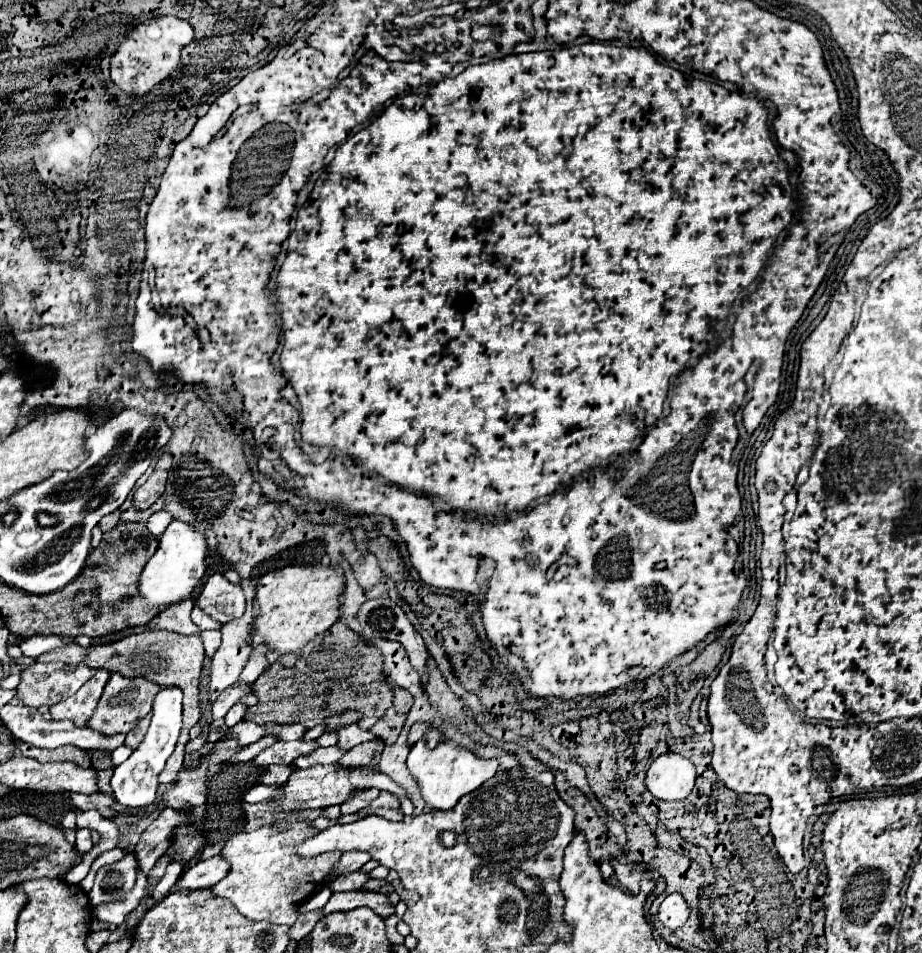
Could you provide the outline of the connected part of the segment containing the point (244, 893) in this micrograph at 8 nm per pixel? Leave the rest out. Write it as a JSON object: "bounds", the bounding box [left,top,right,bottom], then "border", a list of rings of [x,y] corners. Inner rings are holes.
{"bounds":[211,816,343,926],"border":[[[299,816],[289,818],[285,828],[273,824],[247,834],[233,834],[221,852],[231,864],[231,872],[211,888],[213,894],[231,900],[239,908],[239,912],[251,920],[293,926],[299,916],[299,906],[307,902],[313,894],[317,894],[321,888],[325,888],[331,868],[339,862],[343,854],[327,852],[315,858],[299,856],[295,846],[307,840],[309,836],[317,836],[317,832],[319,830],[313,828],[313,820]]]}

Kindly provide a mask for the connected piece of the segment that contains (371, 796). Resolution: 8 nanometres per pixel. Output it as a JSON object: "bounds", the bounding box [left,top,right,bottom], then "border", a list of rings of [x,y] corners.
{"bounds":[343,788,379,814],"border":[[[375,788],[367,790],[367,792],[361,792],[361,794],[355,794],[353,800],[347,800],[343,804],[343,814],[353,814],[353,812],[359,812],[359,810],[367,808],[377,796],[379,796],[379,790],[375,790]]]}

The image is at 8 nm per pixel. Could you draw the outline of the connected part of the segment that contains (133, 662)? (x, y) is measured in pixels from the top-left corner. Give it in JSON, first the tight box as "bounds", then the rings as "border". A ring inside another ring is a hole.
{"bounds":[37,630,205,784],"border":[[[145,630],[137,632],[131,636],[125,636],[117,642],[111,644],[91,644],[87,648],[79,644],[67,644],[53,648],[37,658],[39,662],[65,662],[65,664],[87,664],[89,668],[109,668],[109,672],[119,672],[127,678],[137,678],[143,676],[151,682],[157,682],[161,686],[177,686],[183,690],[183,730],[179,736],[179,742],[175,746],[173,756],[167,760],[165,770],[159,774],[159,782],[171,784],[183,766],[183,756],[185,756],[185,746],[189,742],[189,730],[197,724],[201,716],[199,708],[199,682],[201,682],[201,670],[203,670],[203,660],[205,660],[205,650],[203,650],[203,640],[199,634],[183,636],[175,634],[169,630]]]}

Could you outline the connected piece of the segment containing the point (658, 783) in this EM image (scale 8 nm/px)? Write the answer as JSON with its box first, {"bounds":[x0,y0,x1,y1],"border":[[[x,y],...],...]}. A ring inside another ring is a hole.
{"bounds":[645,754,695,800],"border":[[[661,754],[647,770],[645,786],[659,800],[685,800],[695,784],[695,766],[679,754]]]}

